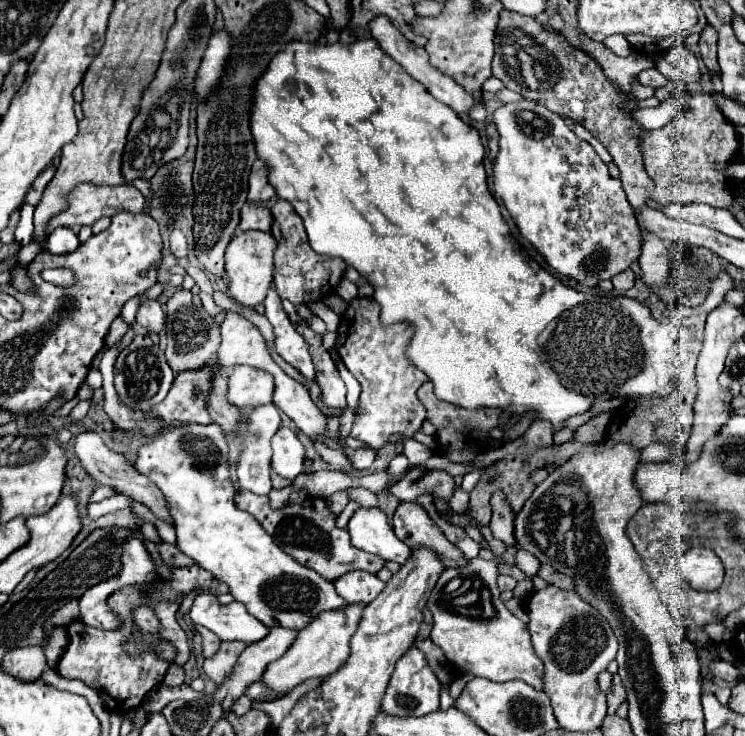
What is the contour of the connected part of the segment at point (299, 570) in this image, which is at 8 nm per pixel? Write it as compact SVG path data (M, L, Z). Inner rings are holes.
M210 422L210 424L182 424L170 426L160 430L156 436L146 438L146 442L138 448L138 458L134 468L148 476L164 494L172 526L176 530L176 546L186 556L194 558L198 566L210 570L214 578L226 582L230 586L230 594L242 602L248 612L258 618L266 626L284 626L284 628L304 628L312 622L320 612L346 606L346 602L336 594L334 584L322 578L318 572L298 564L280 546L262 530L256 518L242 512L234 504L236 488L230 478L230 464L228 464L228 444L224 430Z

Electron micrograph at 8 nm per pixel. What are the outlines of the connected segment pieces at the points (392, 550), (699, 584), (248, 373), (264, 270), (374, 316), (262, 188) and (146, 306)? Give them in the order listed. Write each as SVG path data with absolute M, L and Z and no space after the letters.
M360 506L348 520L346 530L350 534L352 546L378 554L384 560L394 560L402 564L410 556L410 548L396 538L386 514L380 508Z
M692 548L680 560L678 568L690 588L698 592L714 592L722 586L724 566L710 548Z
M234 366L230 370L230 388L228 402L246 410L254 410L266 402L272 402L274 380L266 370L258 370L252 366Z
M248 230L248 232L238 232L230 240L230 244L226 248L226 276L230 278L228 292L240 304L252 308L252 306L264 302L264 298L270 290L270 284L272 284L274 250L276 250L276 242L270 232Z
M354 298L338 328L336 352L350 370L350 374L360 382L360 402L354 414L352 436L368 444L376 452L382 450L392 434L404 434L408 438L420 430L426 420L426 408L416 396L416 390L428 382L428 376L418 370L406 358L406 346L414 334L414 326L408 322L398 322L390 326L380 324L380 306L374 298Z
M260 168L258 172L250 174L250 190L248 190L248 202L268 202L276 192L268 184L266 168Z
M158 300L144 302L136 314L136 322L148 328L150 332L160 332L164 328L164 310L160 308Z

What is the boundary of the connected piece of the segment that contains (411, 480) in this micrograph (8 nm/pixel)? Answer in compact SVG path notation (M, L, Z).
M422 466L410 468L406 476L390 490L398 500L416 500L418 496L430 494L432 498L450 500L454 494L456 482L454 476L450 476L444 470L428 470Z

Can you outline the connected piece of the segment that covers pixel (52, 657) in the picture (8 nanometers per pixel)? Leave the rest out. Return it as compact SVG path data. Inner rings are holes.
M56 626L54 632L52 632L52 636L50 636L50 640L44 644L44 652L46 652L46 660L48 660L48 666L50 666L50 668L56 668L56 664L58 664L62 652L64 652L64 648L66 648L66 644L68 644L66 628Z

